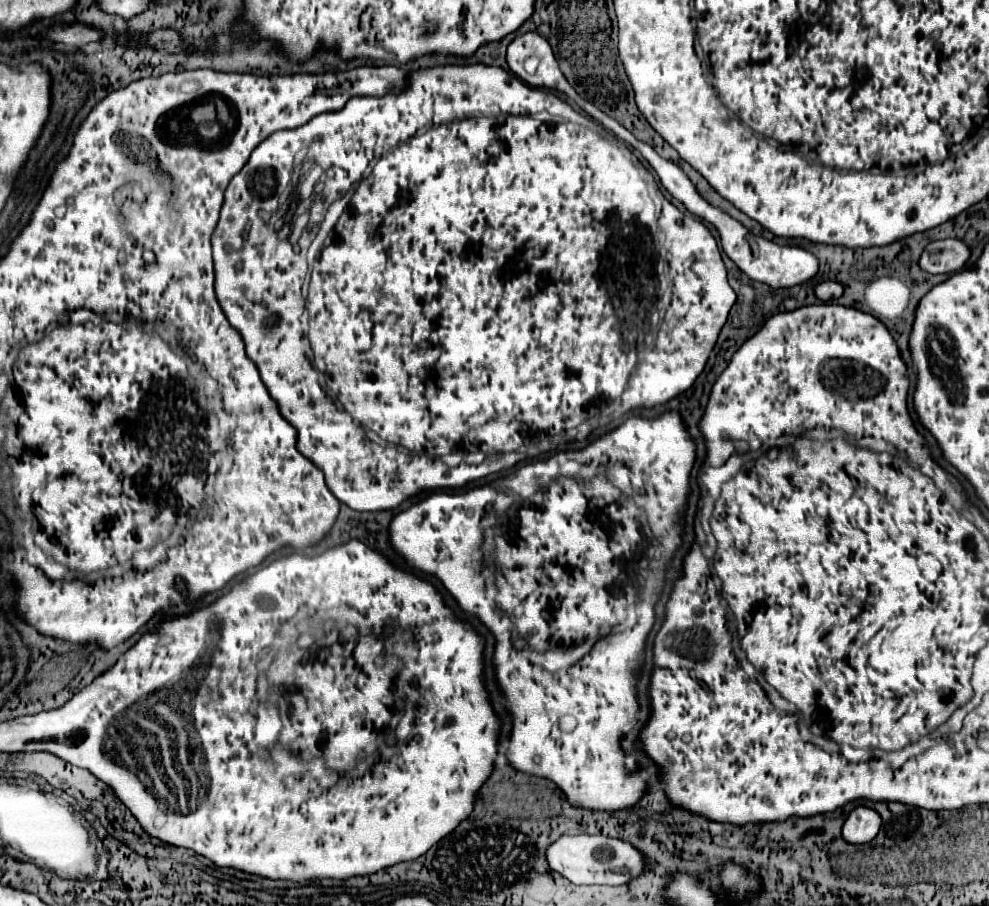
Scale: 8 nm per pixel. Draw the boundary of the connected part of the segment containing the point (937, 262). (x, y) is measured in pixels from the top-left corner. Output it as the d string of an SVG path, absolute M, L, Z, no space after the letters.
M947 238L947 240L931 242L923 250L919 258L919 266L929 274L949 274L961 270L967 258L969 258L969 246L963 244L961 240Z

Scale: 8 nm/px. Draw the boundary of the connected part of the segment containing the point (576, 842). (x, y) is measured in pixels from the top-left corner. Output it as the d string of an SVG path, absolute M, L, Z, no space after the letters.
M561 836L547 846L547 864L553 872L563 874L573 884L627 884L629 878L643 870L643 854L623 840L609 836Z

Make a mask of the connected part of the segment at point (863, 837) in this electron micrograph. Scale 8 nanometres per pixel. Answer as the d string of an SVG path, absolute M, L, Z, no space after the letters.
M857 806L851 810L843 824L843 838L851 844L863 844L877 836L881 828L881 816L867 806Z

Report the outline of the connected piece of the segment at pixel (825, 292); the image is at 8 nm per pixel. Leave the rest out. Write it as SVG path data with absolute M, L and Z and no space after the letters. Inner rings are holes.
M827 280L827 282L817 284L817 286L813 288L813 292L815 292L815 296L817 296L819 300L823 300L823 302L831 302L831 300L837 300L837 298L843 294L843 286L841 286L839 282L831 282L831 280Z

